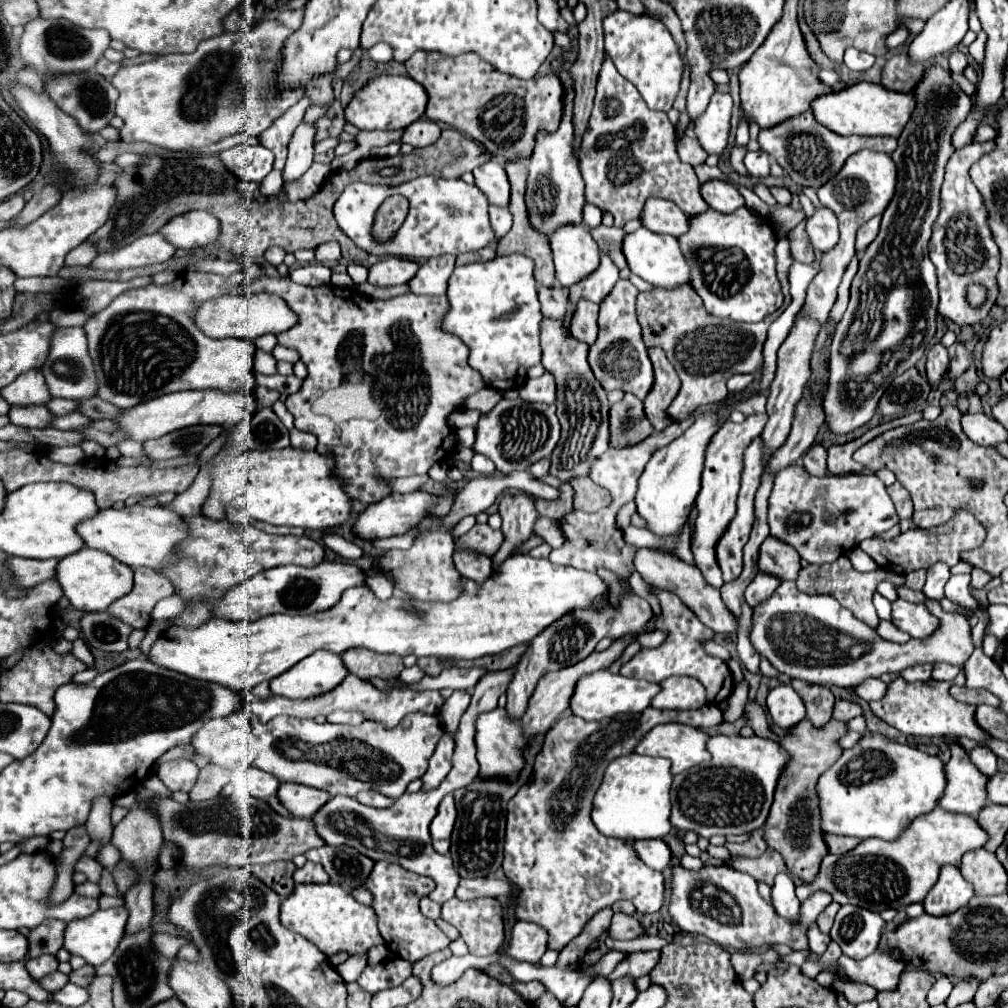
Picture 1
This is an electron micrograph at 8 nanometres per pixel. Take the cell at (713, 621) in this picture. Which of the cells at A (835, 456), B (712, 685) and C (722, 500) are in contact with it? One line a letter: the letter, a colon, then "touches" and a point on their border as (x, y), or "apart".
A: apart
B: touches (686, 606)
C: touches (705, 578)

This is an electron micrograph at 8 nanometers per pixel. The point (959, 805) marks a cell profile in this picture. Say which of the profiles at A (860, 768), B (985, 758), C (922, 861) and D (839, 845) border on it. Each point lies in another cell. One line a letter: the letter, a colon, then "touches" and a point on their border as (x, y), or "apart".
A: touches (945, 786)
B: touches (977, 766)
C: touches (957, 812)
D: apart

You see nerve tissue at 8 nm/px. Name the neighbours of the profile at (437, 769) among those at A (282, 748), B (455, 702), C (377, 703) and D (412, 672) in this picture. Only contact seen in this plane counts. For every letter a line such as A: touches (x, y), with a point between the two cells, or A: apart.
A: touches (432, 754)
B: touches (450, 735)
C: apart
D: apart

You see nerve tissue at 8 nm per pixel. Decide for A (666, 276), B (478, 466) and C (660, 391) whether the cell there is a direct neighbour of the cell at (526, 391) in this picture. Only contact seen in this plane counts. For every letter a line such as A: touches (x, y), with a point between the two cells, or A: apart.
A: apart
B: apart
C: apart

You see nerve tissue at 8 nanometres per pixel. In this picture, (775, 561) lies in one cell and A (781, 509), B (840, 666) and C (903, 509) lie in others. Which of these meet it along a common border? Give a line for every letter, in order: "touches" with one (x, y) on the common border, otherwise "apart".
A: touches (786, 545)
B: touches (788, 580)
C: apart

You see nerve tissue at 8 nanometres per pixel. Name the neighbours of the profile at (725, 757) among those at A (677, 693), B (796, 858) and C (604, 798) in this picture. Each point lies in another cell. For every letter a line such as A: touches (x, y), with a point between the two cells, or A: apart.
A: apart
B: touches (779, 776)
C: touches (671, 802)

